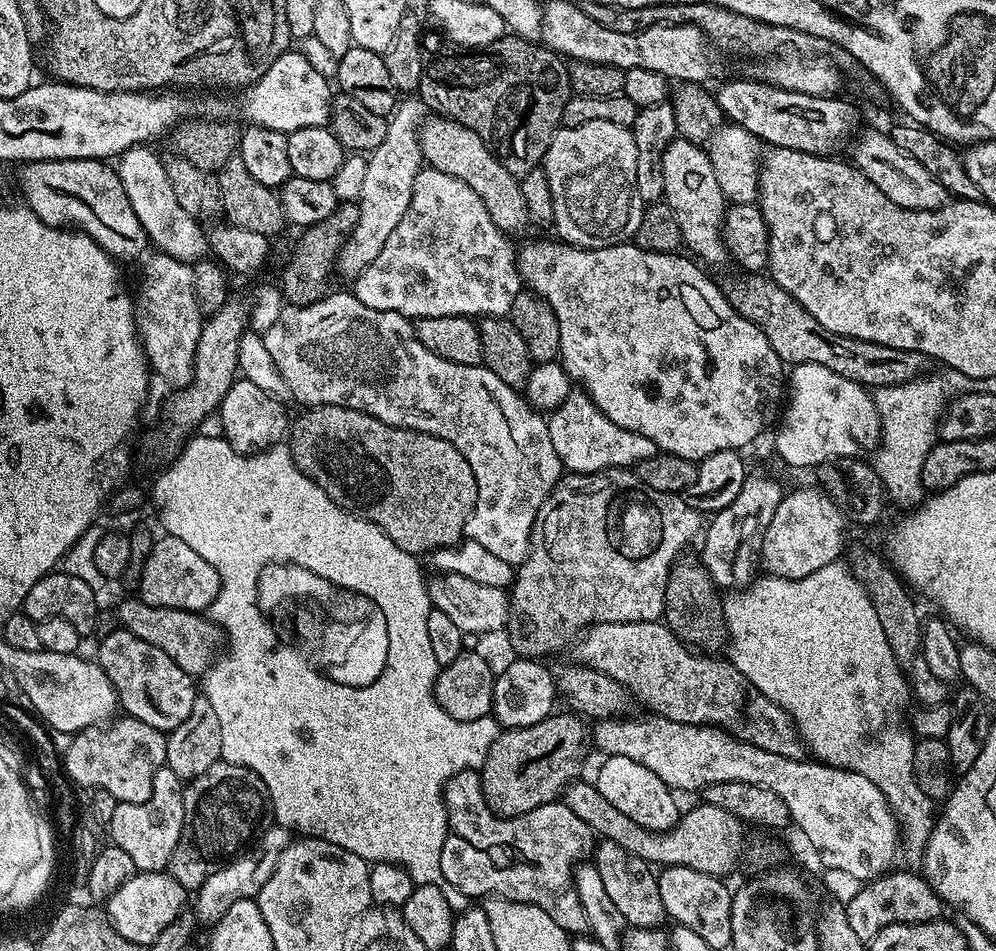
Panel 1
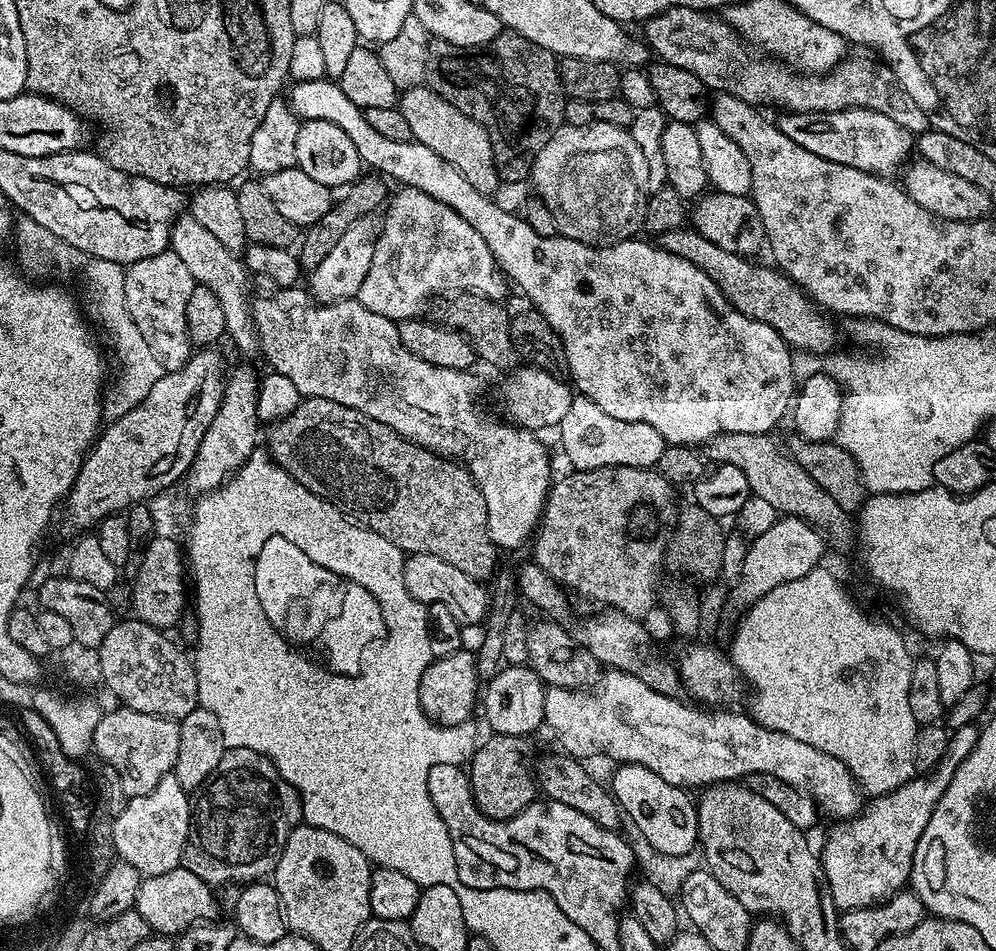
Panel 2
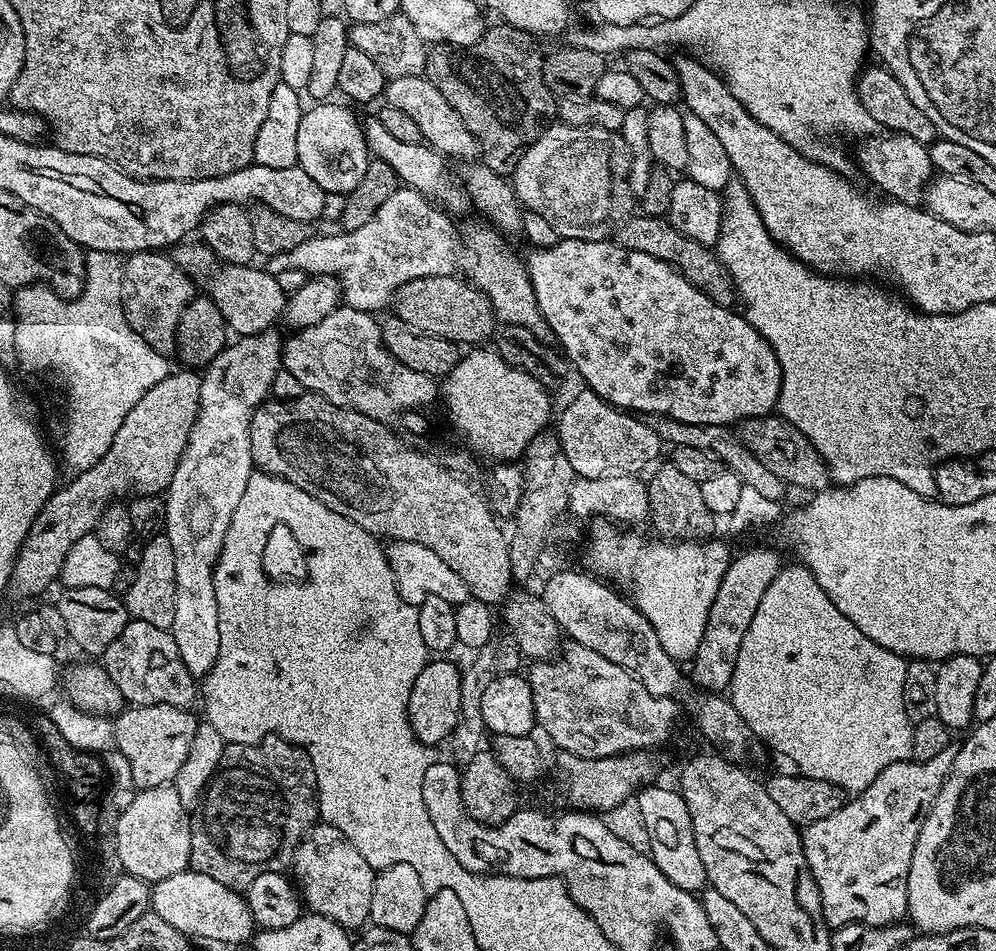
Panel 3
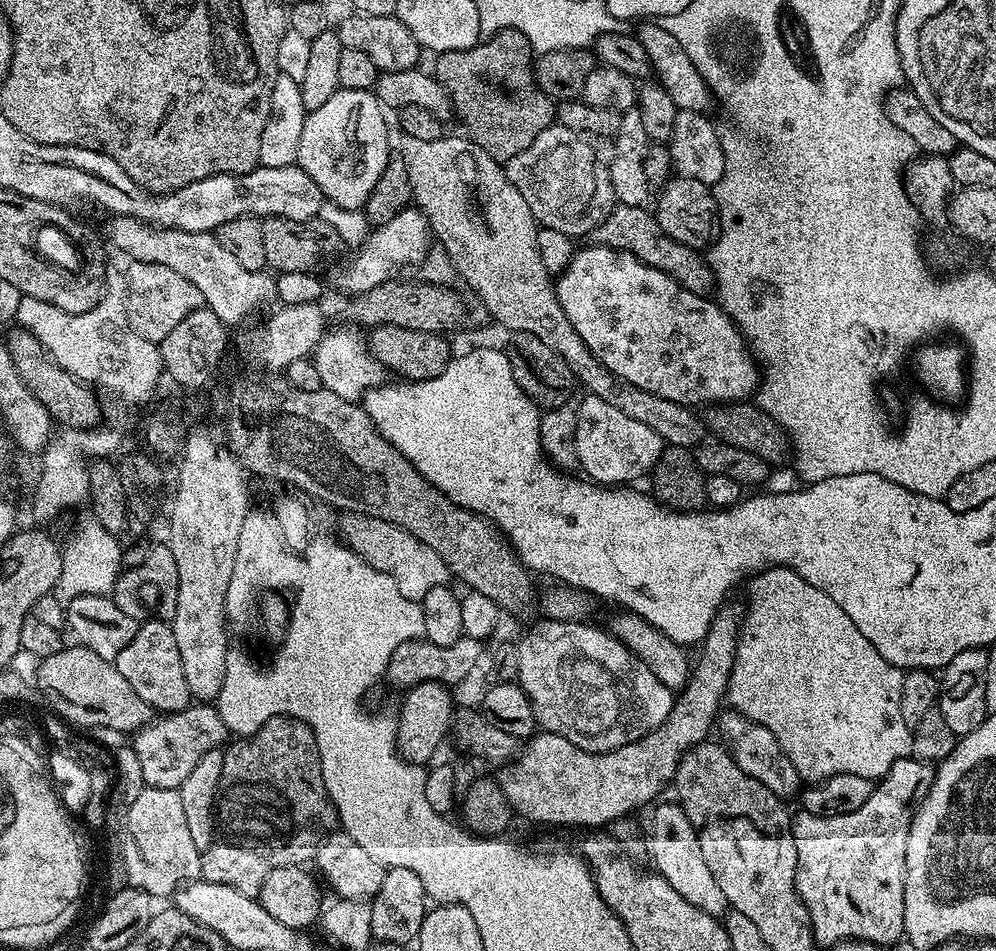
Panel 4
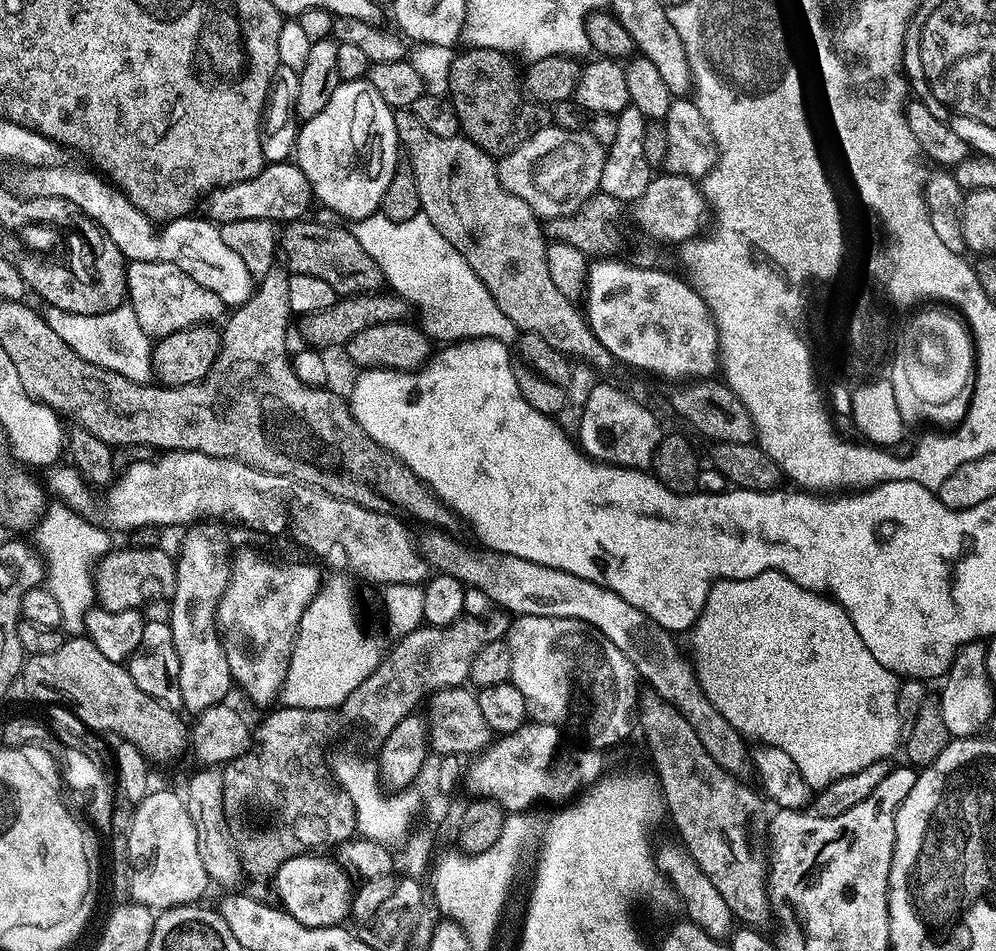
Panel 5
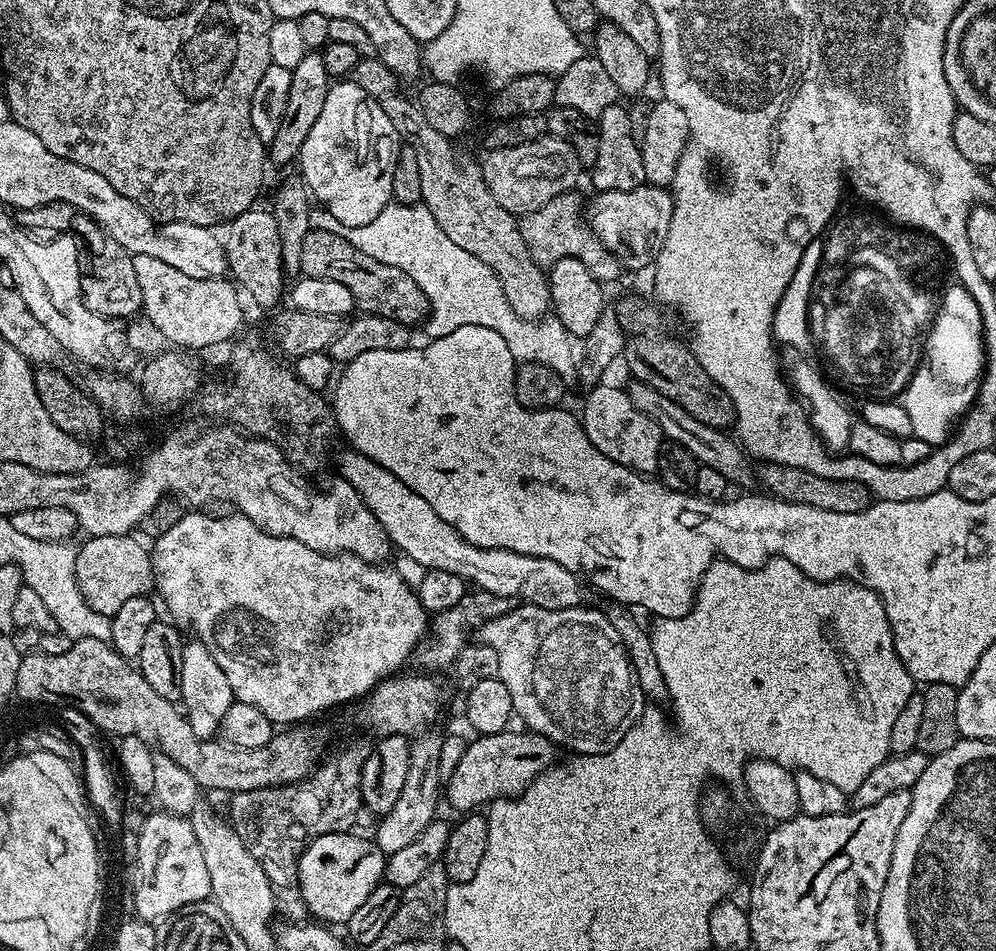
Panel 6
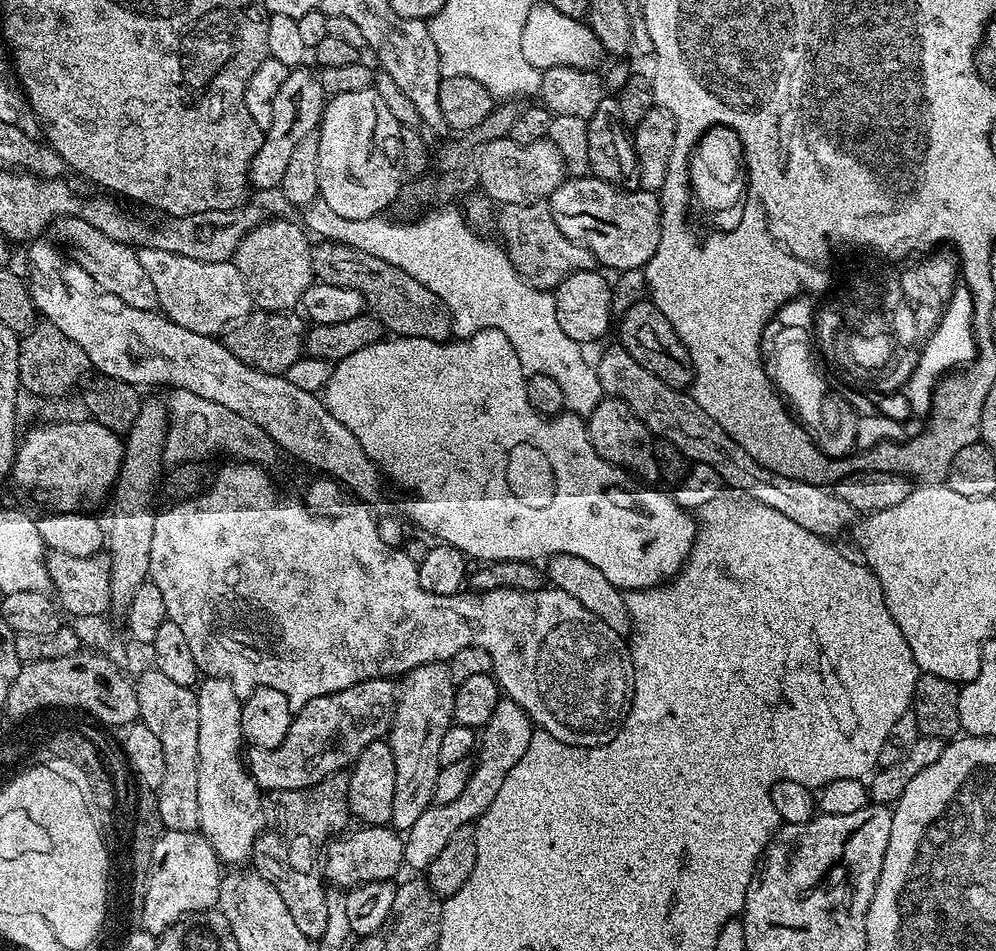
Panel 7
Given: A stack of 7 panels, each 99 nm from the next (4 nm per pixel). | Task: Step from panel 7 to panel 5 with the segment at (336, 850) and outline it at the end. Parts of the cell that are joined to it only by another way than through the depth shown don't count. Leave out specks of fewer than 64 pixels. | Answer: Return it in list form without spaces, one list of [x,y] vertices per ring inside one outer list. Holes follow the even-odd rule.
[[[316,855],[295,856],[282,862],[282,866],[275,869],[276,896],[280,899],[277,901],[279,907],[294,918],[298,918],[302,926],[335,928],[343,925],[344,919],[346,921],[349,919],[354,884],[348,881],[348,876],[344,873],[345,865],[339,859],[336,861],[328,856]]]

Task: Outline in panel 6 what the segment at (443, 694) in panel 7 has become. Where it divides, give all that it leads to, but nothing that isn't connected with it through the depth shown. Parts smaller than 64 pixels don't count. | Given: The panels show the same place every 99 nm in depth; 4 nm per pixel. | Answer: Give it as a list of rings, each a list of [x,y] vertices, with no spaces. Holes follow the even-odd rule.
[[[420,734],[411,741],[410,770],[406,770],[406,783],[402,786],[402,798],[384,816],[379,817],[374,835],[374,843],[386,854],[403,850],[410,846],[437,819],[436,807],[442,804],[442,781],[438,770],[438,758],[442,750],[442,739],[439,735]]]

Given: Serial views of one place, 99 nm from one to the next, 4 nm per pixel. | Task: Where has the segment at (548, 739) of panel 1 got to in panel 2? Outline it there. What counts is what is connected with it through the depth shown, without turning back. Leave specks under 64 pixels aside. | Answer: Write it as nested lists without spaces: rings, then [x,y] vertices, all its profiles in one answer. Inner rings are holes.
[[[489,735],[489,740],[479,745],[470,761],[472,797],[480,813],[491,820],[509,820],[538,796],[538,784],[533,769],[524,761],[525,741],[519,736]]]

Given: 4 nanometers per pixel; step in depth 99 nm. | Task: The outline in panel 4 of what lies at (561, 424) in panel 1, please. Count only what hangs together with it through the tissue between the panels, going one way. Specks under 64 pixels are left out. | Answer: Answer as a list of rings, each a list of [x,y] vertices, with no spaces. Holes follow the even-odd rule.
[[[585,395],[576,412],[576,434],[574,433],[574,456],[584,467],[587,479],[605,486],[624,486],[636,482],[639,476],[647,477],[664,453],[665,442],[650,426],[622,414],[618,406],[602,402],[602,398]]]

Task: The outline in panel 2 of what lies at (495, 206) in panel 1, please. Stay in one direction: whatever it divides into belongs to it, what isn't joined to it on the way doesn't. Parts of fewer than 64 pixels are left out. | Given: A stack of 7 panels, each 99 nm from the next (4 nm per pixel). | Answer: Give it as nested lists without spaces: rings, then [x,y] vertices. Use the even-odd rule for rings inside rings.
[[[432,86],[405,88],[399,93],[398,107],[402,118],[410,125],[412,140],[422,146],[430,146],[450,166],[454,166],[474,186],[474,190],[485,194],[495,193],[495,188],[502,184],[499,172],[496,171],[496,159],[492,156],[490,138],[474,118],[462,114],[462,110],[453,104]]]

